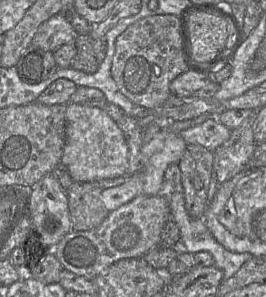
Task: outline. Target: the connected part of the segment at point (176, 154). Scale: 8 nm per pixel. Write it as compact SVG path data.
M204 114L194 119L171 122L167 125L168 129L162 129L156 133L149 142L144 143L142 154L145 156L145 167L140 172L133 175L127 175L127 180L124 184L102 190L101 200L105 208L111 212L130 202L137 196L164 194L166 192L166 180L164 178L165 170L170 164L179 163L187 147L187 143L180 137L179 132L201 124L208 118L217 117L216 115Z

